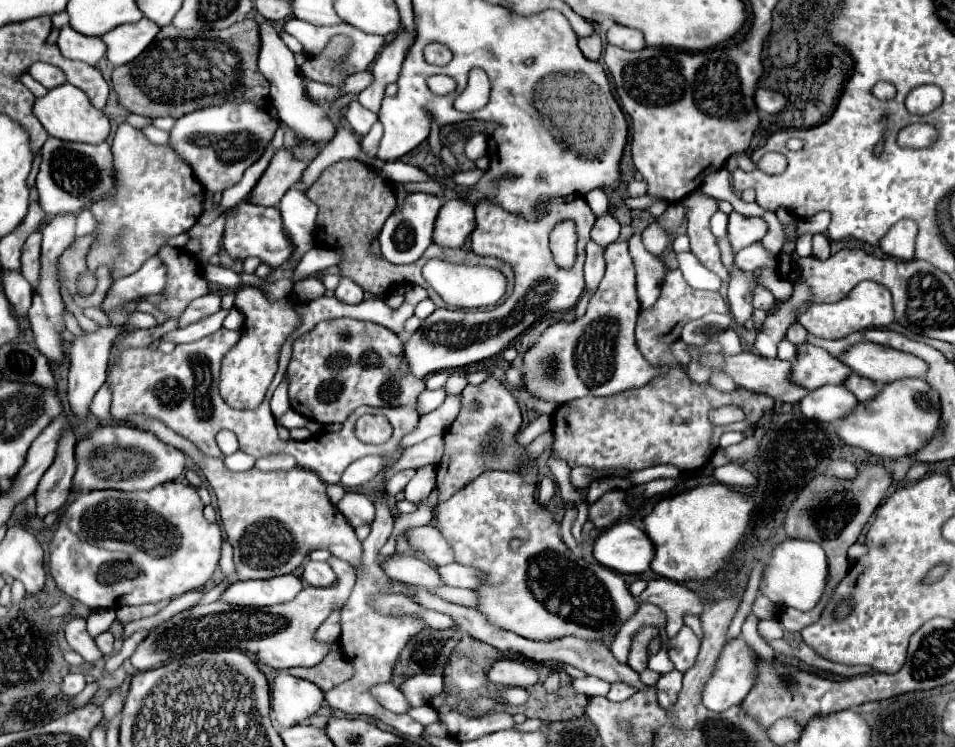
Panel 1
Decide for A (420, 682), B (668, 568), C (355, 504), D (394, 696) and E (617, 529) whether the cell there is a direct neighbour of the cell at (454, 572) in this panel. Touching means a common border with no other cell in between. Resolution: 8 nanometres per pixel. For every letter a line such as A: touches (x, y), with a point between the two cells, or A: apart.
A: apart
B: apart
C: apart
D: apart
E: apart

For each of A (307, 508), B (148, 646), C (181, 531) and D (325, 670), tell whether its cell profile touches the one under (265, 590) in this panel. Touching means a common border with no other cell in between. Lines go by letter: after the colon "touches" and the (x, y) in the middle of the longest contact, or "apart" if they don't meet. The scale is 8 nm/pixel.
A: touches (262, 578)
B: touches (263, 606)
C: apart
D: apart

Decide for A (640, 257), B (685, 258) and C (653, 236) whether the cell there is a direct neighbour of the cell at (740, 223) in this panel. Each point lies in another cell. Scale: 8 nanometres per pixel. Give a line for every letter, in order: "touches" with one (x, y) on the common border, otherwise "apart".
A: apart
B: apart
C: apart

